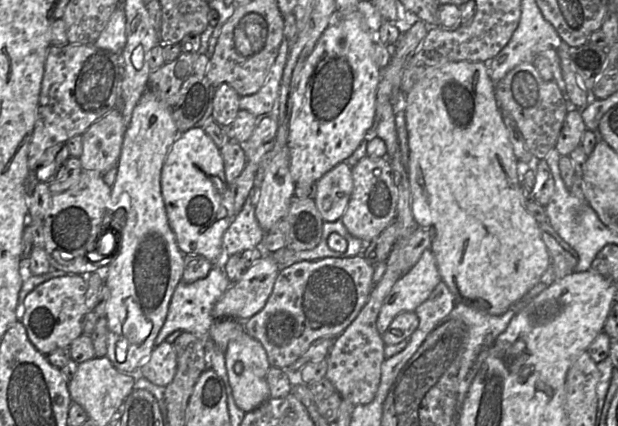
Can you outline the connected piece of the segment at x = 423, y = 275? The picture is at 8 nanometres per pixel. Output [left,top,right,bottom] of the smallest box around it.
[376,248,440,334]

